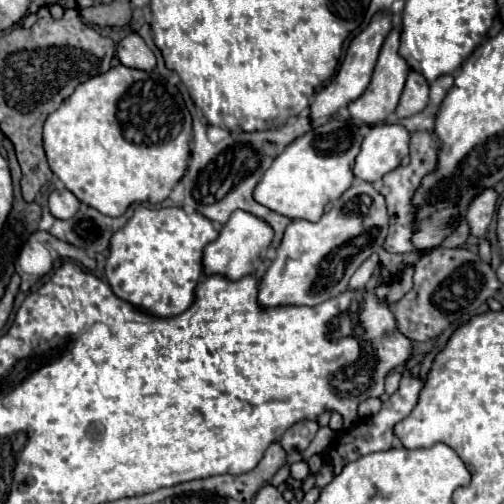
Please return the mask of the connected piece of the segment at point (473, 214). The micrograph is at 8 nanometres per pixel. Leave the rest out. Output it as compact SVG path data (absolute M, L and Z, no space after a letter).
M487 189L487 193L479 193L475 201L471 203L471 209L467 211L467 225L473 237L483 237L489 229L489 223L495 213L495 203L497 203L497 193L493 189Z

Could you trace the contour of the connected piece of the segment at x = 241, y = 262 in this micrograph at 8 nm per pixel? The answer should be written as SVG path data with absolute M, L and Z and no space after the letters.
M237 209L235 213L231 213L229 221L221 227L217 241L209 243L207 249L203 251L203 267L207 275L215 275L221 273L231 281L237 281L245 275L251 275L257 271L257 267L265 261L267 249L271 245L273 239L273 229L267 221L263 221L261 217L241 211Z

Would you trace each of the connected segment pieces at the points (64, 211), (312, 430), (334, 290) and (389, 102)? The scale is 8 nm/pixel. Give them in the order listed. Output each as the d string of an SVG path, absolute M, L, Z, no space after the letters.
M55 189L49 197L49 211L57 219L71 219L79 205L79 199L69 189Z
M299 421L291 429L287 429L287 433L279 439L279 445L283 447L285 453L291 453L293 449L303 453L311 443L311 439L315 437L317 429L319 429L317 421Z
M359 181L357 187L349 187L339 201L315 223L305 219L295 219L287 227L281 247L277 249L277 257L273 265L265 271L259 285L259 305L275 307L275 305L319 305L329 297L339 295L349 287L349 279L359 269L359 265L369 259L373 253L383 249L383 241L389 231L389 213L385 205L385 197L379 193L377 185Z
M395 27L383 47L381 47L381 53L379 53L379 61L377 61L377 67L373 71L373 79L367 87L367 91L349 105L349 113L353 115L353 119L359 119L359 121L365 121L369 125L375 125L375 123L381 123L385 121L397 107L399 103L399 97L401 97L401 91L403 91L403 85L405 85L405 79L407 79L407 73L409 73L409 65L405 63L405 59L399 55L399 37L401 37L401 27Z

